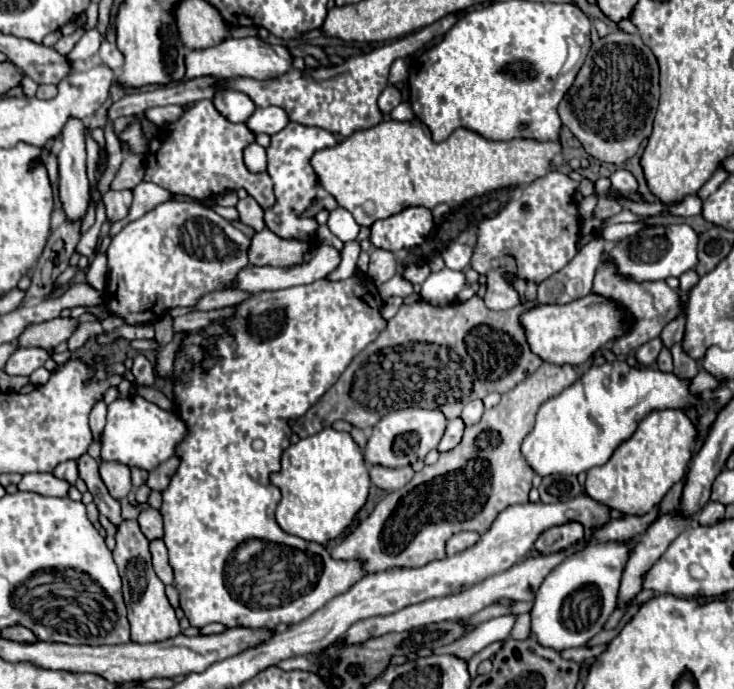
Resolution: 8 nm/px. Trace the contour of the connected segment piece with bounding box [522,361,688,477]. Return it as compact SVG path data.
M622 361L592 365L576 383L566 387L560 395L548 399L536 415L536 427L522 443L522 455L542 477L546 475L578 475L590 467L606 463L618 443L626 441L638 423L654 409L684 409L688 405L688 381L678 379L674 373L662 373L646 367L628 367Z

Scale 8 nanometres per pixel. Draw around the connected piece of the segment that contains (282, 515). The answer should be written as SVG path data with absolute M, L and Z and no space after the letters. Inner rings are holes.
M332 427L322 429L320 433L310 435L306 439L300 439L296 445L290 445L282 453L282 471L278 475L272 475L272 483L278 485L282 491L282 501L276 507L276 521L282 527L282 531L322 545L344 533L344 529L352 523L354 515L366 503L368 489L370 489L368 467L356 443L348 433L334 431Z

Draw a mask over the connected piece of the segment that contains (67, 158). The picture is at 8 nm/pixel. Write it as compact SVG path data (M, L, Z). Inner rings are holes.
M70 119L62 129L62 149L58 153L60 167L60 203L68 221L80 221L88 213L90 185L86 177L84 123Z

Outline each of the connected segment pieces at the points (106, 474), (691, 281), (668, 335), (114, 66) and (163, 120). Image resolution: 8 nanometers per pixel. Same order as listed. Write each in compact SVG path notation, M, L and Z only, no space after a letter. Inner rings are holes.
M102 461L100 463L100 477L106 483L106 487L114 499L122 499L132 491L128 465L122 465L116 461Z
M694 269L686 271L684 275L680 275L680 287L678 287L678 291L680 291L682 299L688 299L688 291L690 291L696 283L698 283L698 275L696 275Z
M680 315L678 319L674 319L674 323L668 323L664 329L662 329L662 343L666 349L672 349L672 345L676 343L682 343L684 339L684 327L686 327L686 317Z
M106 39L102 41L102 47L100 47L100 59L104 65L108 65L116 75L122 71L122 63L124 63L124 55L118 51L116 43L108 43Z
M166 105L166 107L152 107L152 109L146 109L144 115L156 123L156 125L168 125L168 123L174 123L180 119L180 115L184 113L184 107L180 105Z

